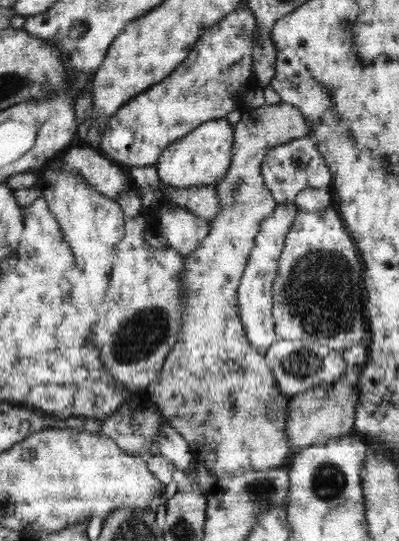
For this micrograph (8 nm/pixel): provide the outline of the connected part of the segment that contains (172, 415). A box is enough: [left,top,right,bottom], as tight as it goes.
[144,102,309,480]

